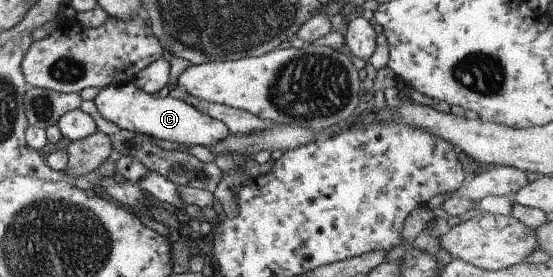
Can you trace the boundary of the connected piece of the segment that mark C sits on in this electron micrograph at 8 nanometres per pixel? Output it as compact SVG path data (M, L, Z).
M131 81L110 84L93 98L97 111L108 122L118 128L126 129L146 137L168 140L178 144L197 145L209 148L211 144L225 139L230 134L229 128L220 120L198 112L193 106L169 95L161 98L150 96L136 88Z

